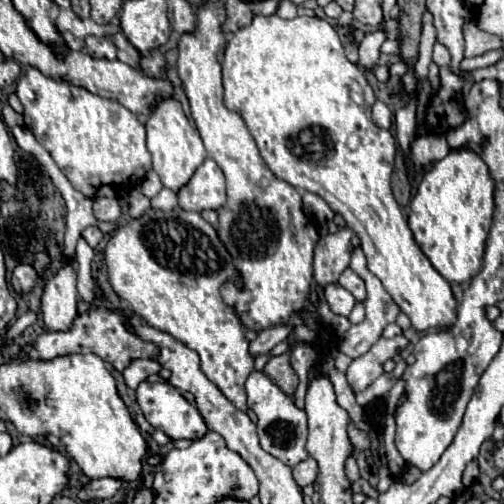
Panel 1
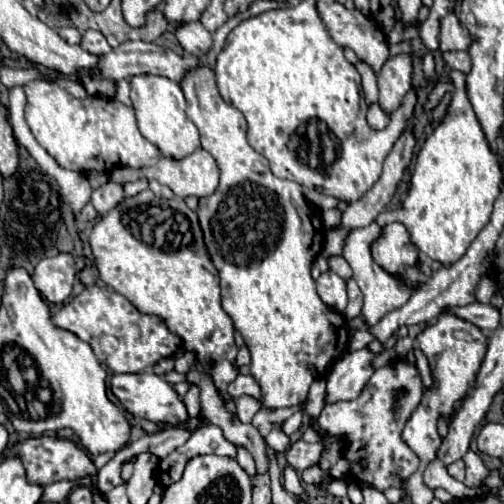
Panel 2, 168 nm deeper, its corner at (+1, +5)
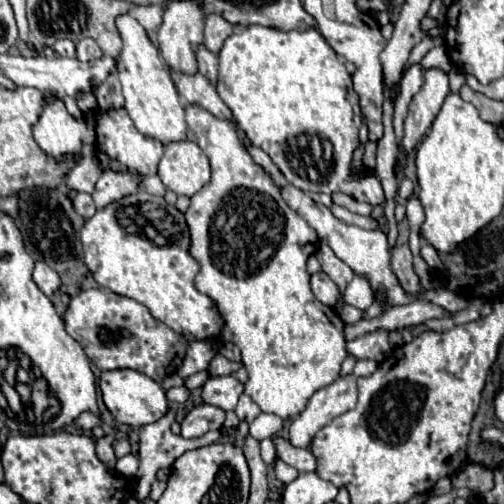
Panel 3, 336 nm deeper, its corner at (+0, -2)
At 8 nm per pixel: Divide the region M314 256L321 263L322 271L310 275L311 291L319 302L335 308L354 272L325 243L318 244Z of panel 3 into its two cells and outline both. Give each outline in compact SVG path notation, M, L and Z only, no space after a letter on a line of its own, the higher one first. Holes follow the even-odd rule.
M325 243L318 244L314 256L321 263L322 271L325 271L327 276L337 284L339 293L342 296L346 286L349 285L353 278L353 270L343 260L337 258L333 250Z
M325 271L315 272L310 275L311 291L315 298L325 304L325 306L336 307L336 303L340 302L341 295L337 288L337 284L327 276Z

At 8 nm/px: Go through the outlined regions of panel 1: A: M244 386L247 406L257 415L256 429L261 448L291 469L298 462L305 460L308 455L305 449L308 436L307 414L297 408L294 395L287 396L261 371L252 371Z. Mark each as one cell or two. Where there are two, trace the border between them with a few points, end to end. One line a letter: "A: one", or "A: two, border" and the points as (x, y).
A: one

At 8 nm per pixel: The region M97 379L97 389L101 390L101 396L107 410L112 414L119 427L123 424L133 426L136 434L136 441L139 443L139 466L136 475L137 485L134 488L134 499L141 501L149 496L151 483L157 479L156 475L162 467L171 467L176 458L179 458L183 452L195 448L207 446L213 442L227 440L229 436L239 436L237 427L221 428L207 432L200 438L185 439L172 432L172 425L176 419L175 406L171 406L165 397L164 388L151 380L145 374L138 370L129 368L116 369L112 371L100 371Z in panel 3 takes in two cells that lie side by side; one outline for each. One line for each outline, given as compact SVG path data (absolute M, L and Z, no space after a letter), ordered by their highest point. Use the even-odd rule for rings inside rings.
M123 368L100 372L97 379L97 389L101 390L103 403L119 427L122 427L123 424L129 424L129 426L133 426L133 431L141 429L146 424L160 420L171 406L165 397L164 388L138 370Z
M170 406L166 414L151 424L146 424L146 426L141 427L141 429L136 430L136 434L139 434L139 438L136 437L136 441L139 443L139 466L136 475L137 485L134 488L134 499L141 501L142 499L147 499L149 496L151 483L155 482L157 479L156 475L162 467L171 467L176 458L179 458L183 452L188 450L193 450L195 448L207 446L213 442L227 440L229 436L239 436L237 432L237 427L226 428L221 426L221 428L213 431L207 432L205 435L200 436L200 438L185 439L180 435L175 435L172 432L172 425L175 423L176 419L176 409L175 406Z

